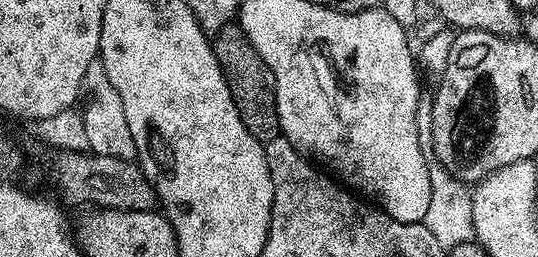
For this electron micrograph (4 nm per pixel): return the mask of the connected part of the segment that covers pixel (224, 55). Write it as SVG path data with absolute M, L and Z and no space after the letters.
M237 24L225 26L218 31L213 39L214 55L222 69L224 80L228 84L228 92L236 104L236 112L240 112L240 120L244 120L244 128L256 136L263 144L279 137L282 125L276 104L276 80L272 76L272 68L260 60L260 52L252 48L252 44L242 33L242 27Z

